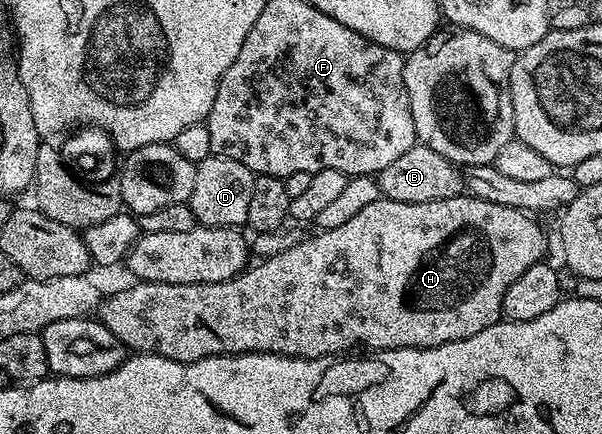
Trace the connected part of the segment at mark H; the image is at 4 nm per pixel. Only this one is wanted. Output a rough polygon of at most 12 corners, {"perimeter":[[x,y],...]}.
{"perimeter":[[381,196],[225,282],[133,286],[129,351],[331,358],[501,321],[535,217]]}

